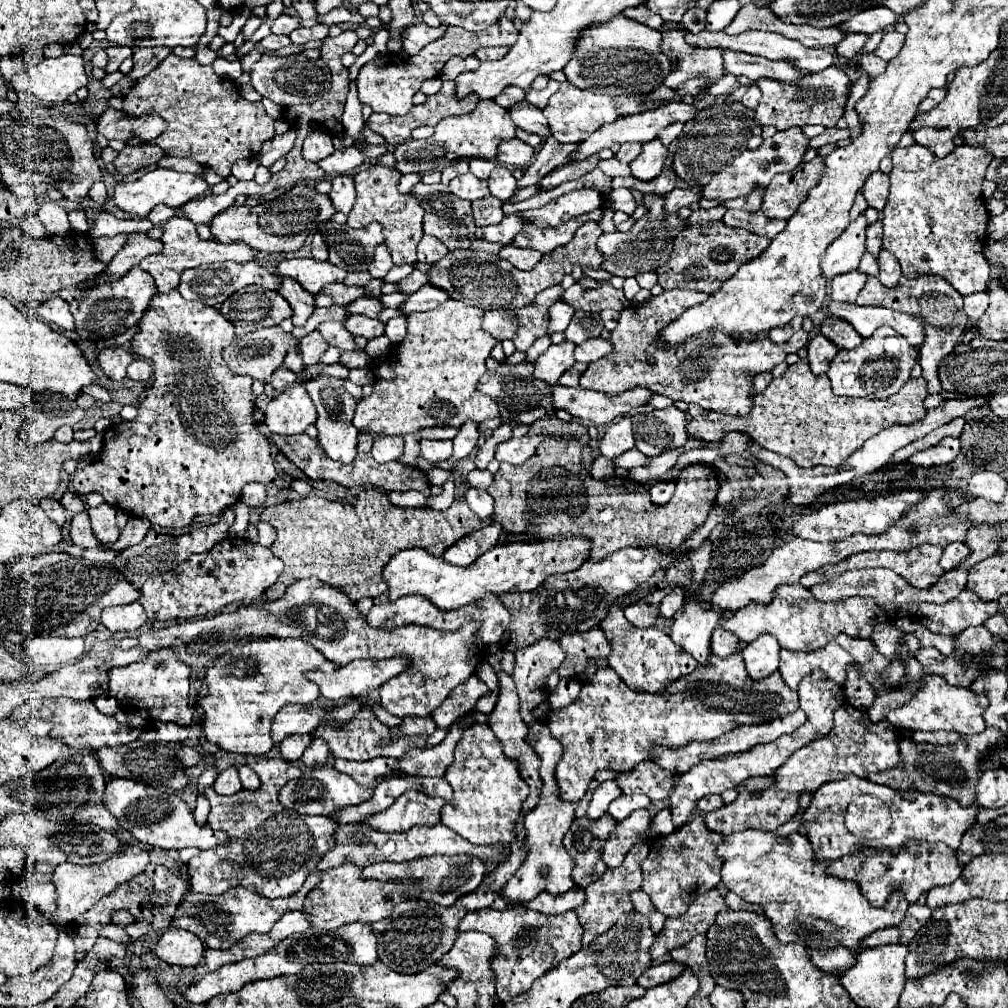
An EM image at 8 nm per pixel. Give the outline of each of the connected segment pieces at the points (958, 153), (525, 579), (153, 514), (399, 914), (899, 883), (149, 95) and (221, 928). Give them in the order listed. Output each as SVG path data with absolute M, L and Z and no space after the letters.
M911 145L905 149L893 149L893 169L889 173L891 179L891 195L883 209L883 249L893 253L901 263L905 277L917 275L939 275L961 295L971 295L987 289L987 279L991 265L983 255L983 247L987 243L987 223L989 213L985 209L985 201L981 195L981 183L985 179L985 171L993 161L993 155L981 147L961 145L955 147L951 155L945 159L937 159L929 149L921 145Z
M557 535L553 539L543 539L535 543L507 543L495 545L483 553L475 563L467 567L449 565L441 557L429 555L425 549L405 549L399 551L385 567L383 579L389 587L389 601L397 601L405 595L423 595L439 609L459 609L467 603L481 599L485 593L501 595L507 591L533 591L549 575L569 573L579 569L589 559L591 543L583 535Z
M177 289L171 293L157 293L139 325L141 331L131 339L131 351L153 363L153 385L133 421L119 421L105 431L101 457L75 471L73 491L81 497L99 493L109 505L137 517L147 517L153 525L183 529L195 515L221 513L231 507L239 501L243 485L251 481L271 483L277 471L269 441L251 419L255 409L255 395L251 391L253 379L247 375L233 375L221 357L221 349L235 339L235 327L219 315L217 309L199 301L187 301Z
M461 899L451 907L427 901L403 901L393 911L393 917L373 923L373 931L377 935L379 959L399 973L419 973L441 961L441 957L453 947L457 939L457 925L467 913Z
M909 843L909 847L905 847L905 851L897 851L897 855L893 855L893 851L865 851L865 849L853 855L845 855L837 861L831 861L825 873L837 879L859 883L863 897L873 907L885 907L893 891L903 891L909 903L917 903L921 893L927 893L937 885L953 883L961 875L961 865L955 857L955 851L951 847L945 847L945 843L933 843L933 845Z
M173 53L137 81L125 95L123 111L133 117L163 117L167 131L151 143L163 147L165 155L193 159L225 177L231 173L231 165L237 159L255 159L261 145L275 135L275 119L265 113L261 103L243 99L233 81L215 75L211 65L201 65L197 59L183 59Z
M235 887L233 891L221 895L207 895L203 897L203 901L197 901L197 893L187 893L177 905L171 927L193 931L193 935L197 935L211 949L229 949L247 933L269 933L273 923L277 923L277 919L281 919L287 911L301 911L303 901L303 891L285 899L265 899L263 895L257 895L247 887Z

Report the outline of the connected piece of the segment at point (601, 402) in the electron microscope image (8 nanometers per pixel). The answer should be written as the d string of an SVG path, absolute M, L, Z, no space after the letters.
M553 385L553 409L563 409L573 417L591 421L595 425L607 425L615 417L621 417L635 407L647 405L651 395L653 393L643 387L633 387L621 395L609 395L583 387Z

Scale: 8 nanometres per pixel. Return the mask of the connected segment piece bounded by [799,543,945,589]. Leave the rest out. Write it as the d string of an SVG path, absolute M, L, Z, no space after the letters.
M919 545L919 547L913 547L909 551L869 551L869 553L857 553L857 555L851 555L847 559L843 559L841 563L835 563L835 565L829 565L829 567L821 567L817 571L811 571L809 575L803 575L801 577L801 585L803 587L813 587L815 583L823 583L823 581L831 581L831 579L837 579L841 573L849 571L849 569L863 569L863 567L885 567L885 569L891 569L899 575L903 575L907 579L907 583L911 583L913 587L917 589L925 589L925 587L931 587L933 583L937 583L937 579L945 573L945 569L939 565L939 559L941 559L941 553L943 553L943 547L939 545Z

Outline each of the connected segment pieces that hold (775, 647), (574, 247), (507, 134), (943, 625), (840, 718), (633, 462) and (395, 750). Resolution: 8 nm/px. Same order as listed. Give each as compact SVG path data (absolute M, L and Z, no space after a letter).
M765 633L759 639L755 639L753 643L749 643L741 651L749 677L759 681L759 679L765 679L767 675L775 673L777 665L779 665L779 651L781 651L781 647L779 647L777 639L769 633Z
M585 223L577 229L575 237L563 245L557 247L553 253L545 255L531 271L521 271L517 267L513 267L509 261L501 259L497 253L485 253L485 251L473 251L473 249L455 249L449 251L445 255L445 259L437 261L435 265L431 265L431 269L427 271L429 283L433 283L433 287L441 287L443 291L449 291L449 297L455 301L463 301L465 305L473 305L479 307L483 311L489 309L521 309L525 305L529 305L535 295L547 287L559 285L561 279L571 273L575 263L581 263L581 267L589 265L593 269L601 269L603 263L603 255L597 251L595 243L601 235L601 227L599 223Z
M479 101L477 107L459 117L447 117L441 123L435 125L435 135L429 139L407 139L401 145L393 149L395 153L395 167L401 175L405 173L431 173L431 171L441 171L445 169L451 161L457 159L495 159L497 157L497 147L505 139L515 137L515 125L509 117L509 113L499 107L495 101Z
M965 589L953 601L945 605L923 603L919 607L917 619L933 633L959 635L967 627L983 625L987 617L999 611L997 601L981 601L973 591Z
M843 705L835 711L835 727L833 731L803 747L801 751L793 753L783 767L775 771L773 789L761 795L749 795L745 791L739 793L737 801L731 805L723 805L721 809L709 813L705 823L711 831L721 835L731 835L745 829L759 829L759 831L775 831L779 825L787 823L799 809L799 795L805 791L817 791L821 783L837 781L855 773L859 777L867 777L869 773L881 773L901 763L901 753L897 747L899 735L897 729L889 721L881 721L877 725L869 723L865 711L859 711L851 705Z
M629 449L629 453L623 453L621 457L615 459L615 467L625 467L625 469L633 469L639 465L645 465L649 459L645 455L641 455L637 449Z
M359 711L355 715L355 719L347 725L347 727L341 727L341 729L333 729L333 727L319 727L313 735L315 737L321 737L329 743L329 749L331 749L331 755L333 757L343 757L343 759L351 759L351 761L369 761L369 759L375 759L375 757L393 757L393 759L401 759L401 755L405 751L409 751L411 747L435 747L437 743L441 743L445 739L449 729L435 729L433 735L425 737L425 739L393 739L393 743L385 743L385 735L389 735L389 729L379 723L371 711Z

